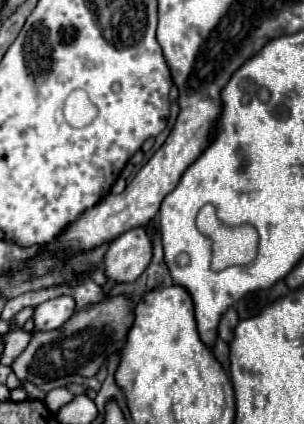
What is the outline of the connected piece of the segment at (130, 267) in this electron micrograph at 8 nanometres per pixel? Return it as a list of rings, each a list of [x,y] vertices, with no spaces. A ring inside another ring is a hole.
[[[132,228],[112,240],[104,268],[106,276],[114,282],[134,282],[152,260],[152,240],[146,228]]]

